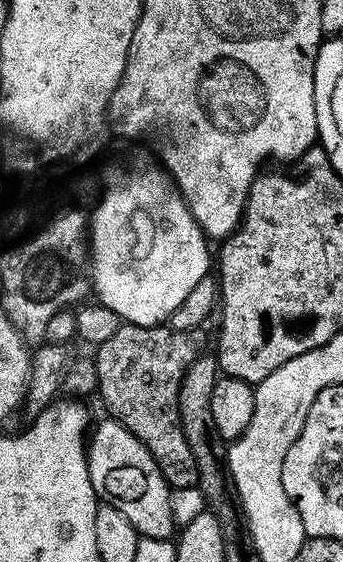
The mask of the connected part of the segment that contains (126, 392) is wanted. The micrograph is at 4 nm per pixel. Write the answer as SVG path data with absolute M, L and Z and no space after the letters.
M122 323L119 330L116 331L110 339L107 339L104 343L100 343L96 346L96 352L93 354L92 358L95 363L96 371L98 372L97 392L100 396L102 395L102 401L106 404L107 411L110 412L107 414L109 414L113 420L119 421L119 423L128 431L132 431L132 435L136 435L136 439L140 439L140 443L144 443L144 447L148 447L152 459L156 459L156 463L164 475L166 484L170 486L171 490L178 488L192 488L198 484L198 468L196 467L196 459L192 455L192 447L188 445L188 439L184 437L184 431L182 430L182 424L180 423L178 392L180 391L180 383L184 379L184 375L188 371L189 365L204 353L204 347L202 347L202 344L205 343L206 337L204 335L205 332L203 332L202 329L176 331L175 329L167 327L165 324L162 325L128 325L128 323Z

